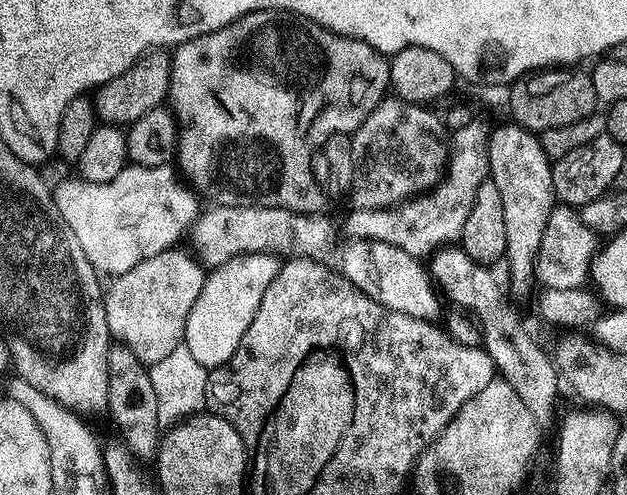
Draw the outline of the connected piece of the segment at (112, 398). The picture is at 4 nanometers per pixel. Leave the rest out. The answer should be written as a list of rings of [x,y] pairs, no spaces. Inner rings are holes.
[[[112,345],[107,354],[109,393],[106,414],[111,415],[117,430],[123,434],[122,446],[131,452],[136,460],[154,460],[159,453],[161,428],[157,417],[157,393],[153,389],[148,364],[142,363],[132,351],[122,345]]]

